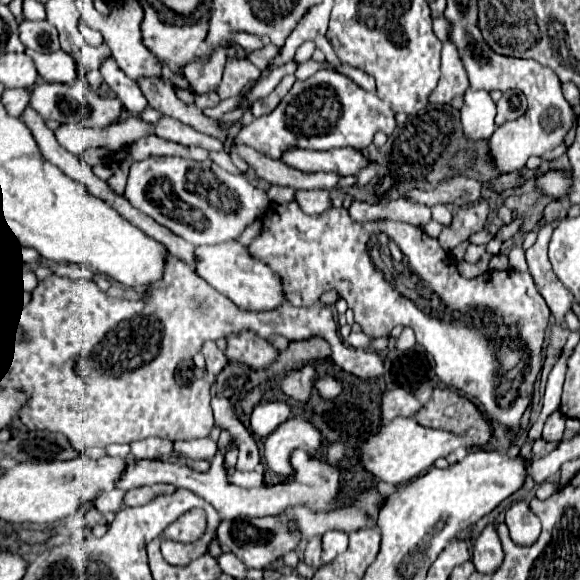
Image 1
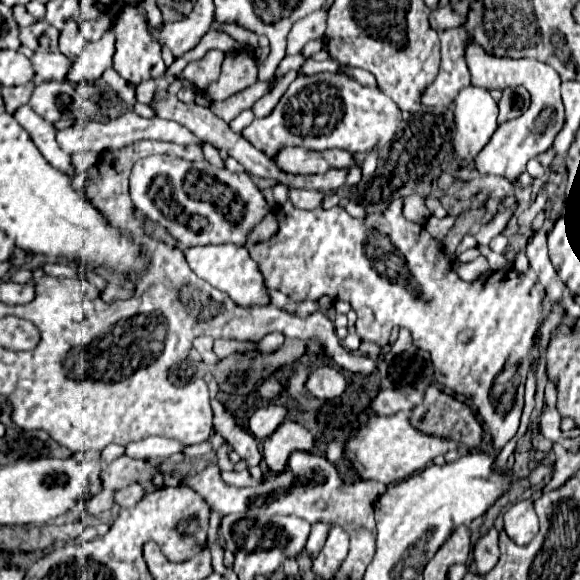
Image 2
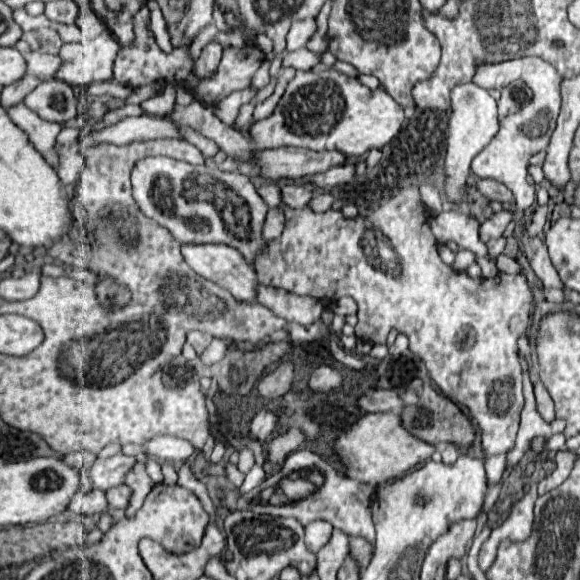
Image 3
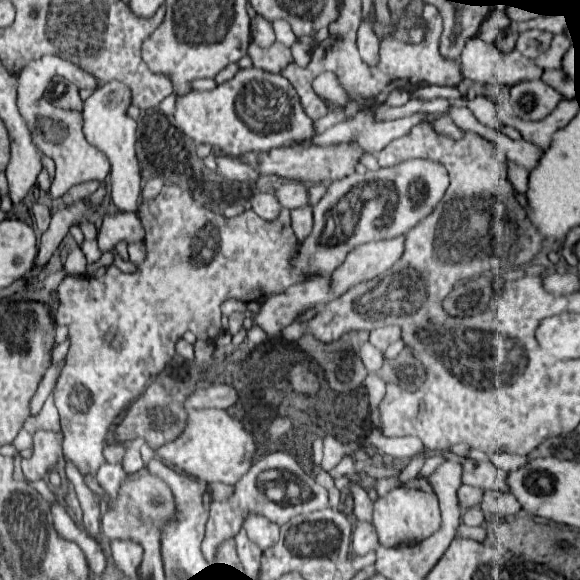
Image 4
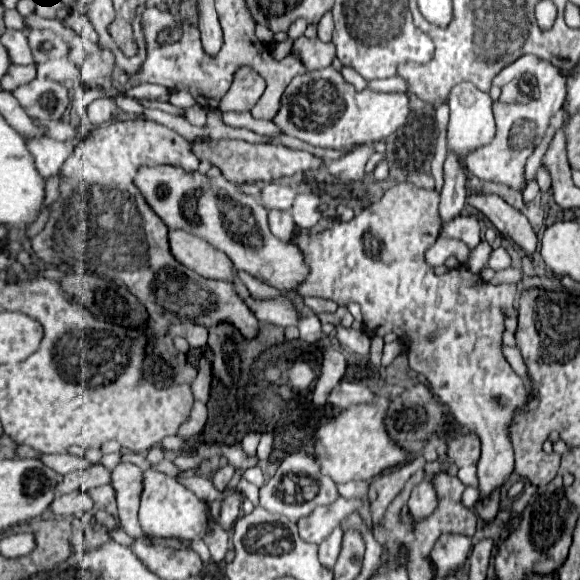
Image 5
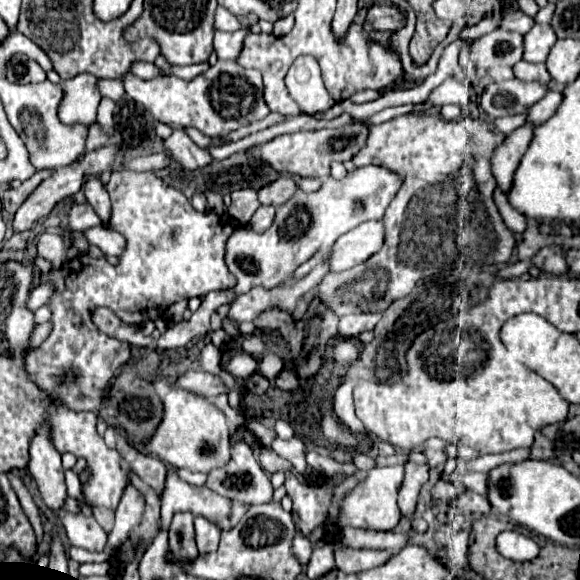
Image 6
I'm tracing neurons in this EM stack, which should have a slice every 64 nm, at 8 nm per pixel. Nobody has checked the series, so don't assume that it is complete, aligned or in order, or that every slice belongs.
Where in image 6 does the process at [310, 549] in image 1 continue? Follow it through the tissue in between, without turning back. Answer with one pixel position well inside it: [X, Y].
[179, 496]

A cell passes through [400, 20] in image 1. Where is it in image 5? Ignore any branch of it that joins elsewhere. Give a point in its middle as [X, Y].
[373, 29]

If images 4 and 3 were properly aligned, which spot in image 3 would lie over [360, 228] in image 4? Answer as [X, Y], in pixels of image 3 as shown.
[219, 228]

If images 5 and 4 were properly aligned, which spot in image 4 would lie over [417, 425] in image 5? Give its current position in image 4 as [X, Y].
[162, 425]

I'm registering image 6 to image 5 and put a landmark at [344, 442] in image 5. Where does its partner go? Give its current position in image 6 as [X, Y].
[193, 432]

